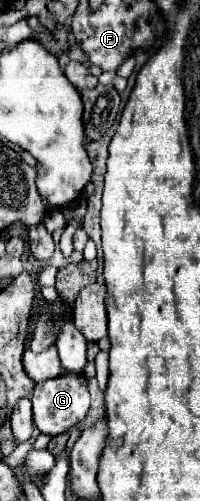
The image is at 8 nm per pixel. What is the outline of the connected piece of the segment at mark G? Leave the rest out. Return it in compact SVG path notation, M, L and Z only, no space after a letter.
M65 374L55 380L45 380L35 386L33 396L33 418L35 426L49 436L57 436L79 424L89 410L89 390L87 390L87 380L79 374Z

